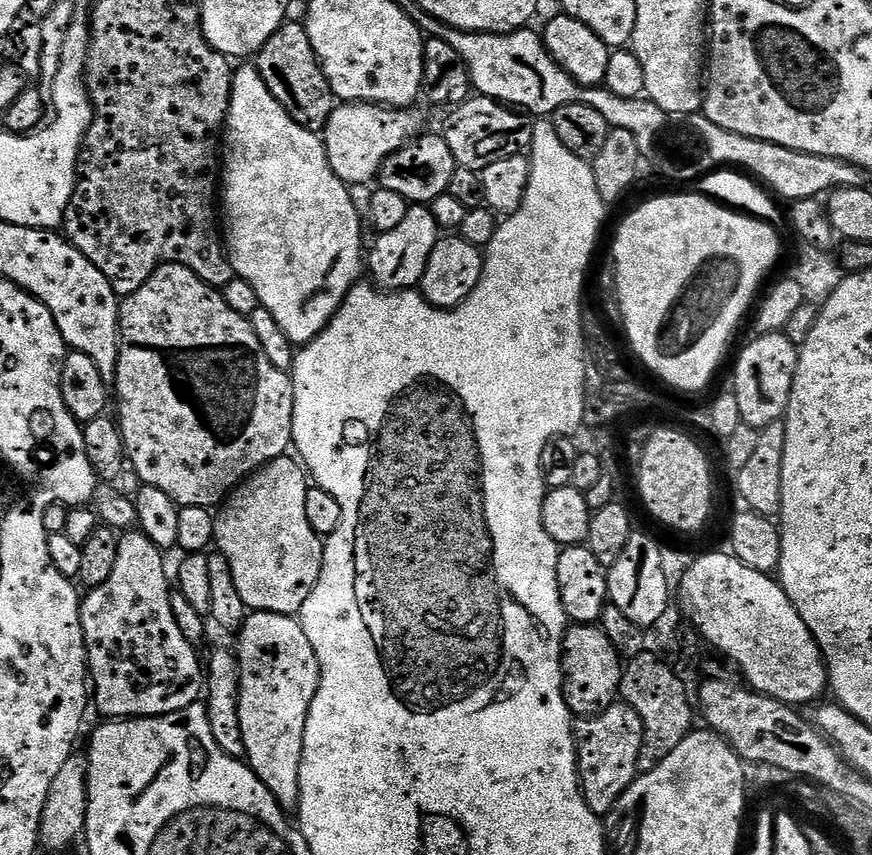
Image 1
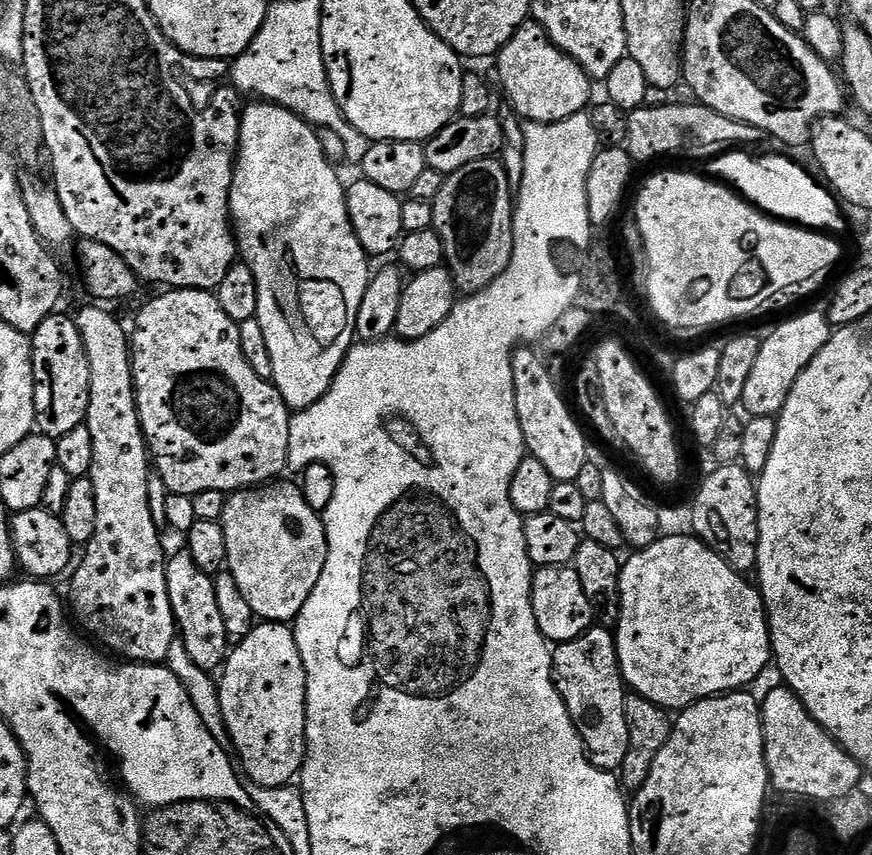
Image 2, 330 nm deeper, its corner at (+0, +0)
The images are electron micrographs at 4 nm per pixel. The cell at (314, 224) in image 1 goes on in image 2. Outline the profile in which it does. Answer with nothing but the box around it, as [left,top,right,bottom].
[228,103,370,410]

